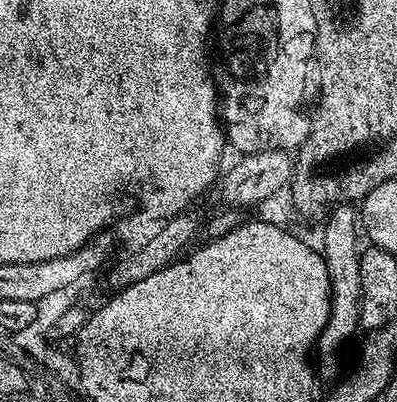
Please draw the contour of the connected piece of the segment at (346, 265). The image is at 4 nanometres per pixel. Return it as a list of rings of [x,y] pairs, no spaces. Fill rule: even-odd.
[[[348,204],[337,205],[327,219],[324,230],[322,253],[327,264],[328,279],[331,282],[331,312],[327,323],[317,338],[316,357],[318,356],[318,374],[326,386],[333,385],[338,379],[342,344],[360,325],[361,312],[361,268],[356,230],[358,234],[358,216],[355,209]],[[329,221],[329,222],[328,222]]]

